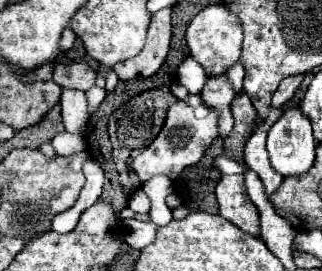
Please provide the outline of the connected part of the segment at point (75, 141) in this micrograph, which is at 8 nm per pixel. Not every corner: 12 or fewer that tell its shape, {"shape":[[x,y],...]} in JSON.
{"shape":[[60,133],[52,147],[60,157],[82,151],[80,135]]}

